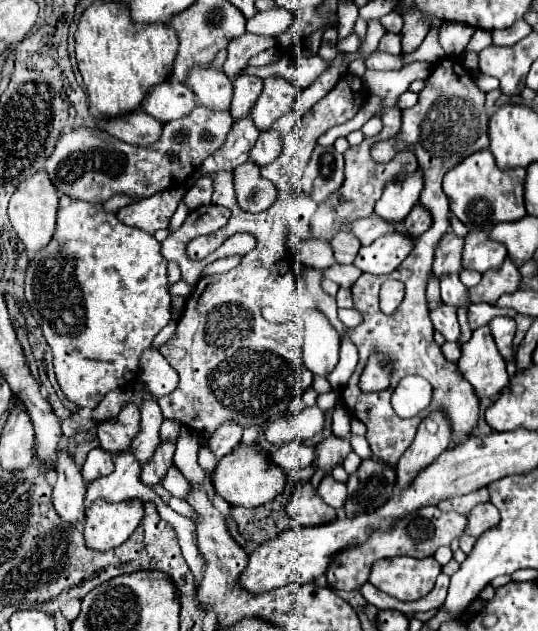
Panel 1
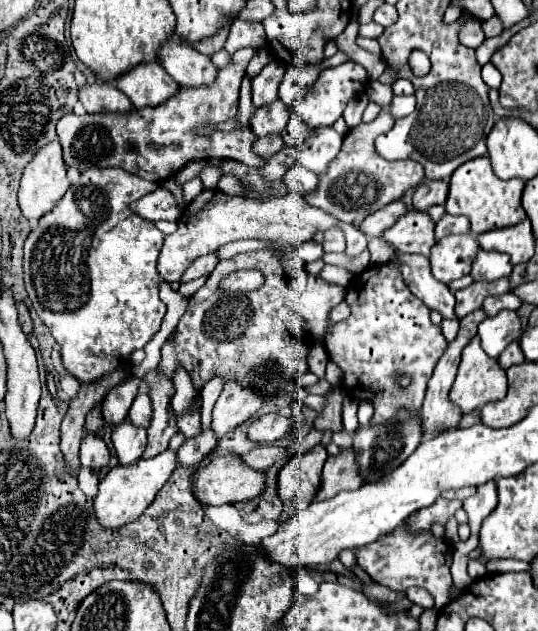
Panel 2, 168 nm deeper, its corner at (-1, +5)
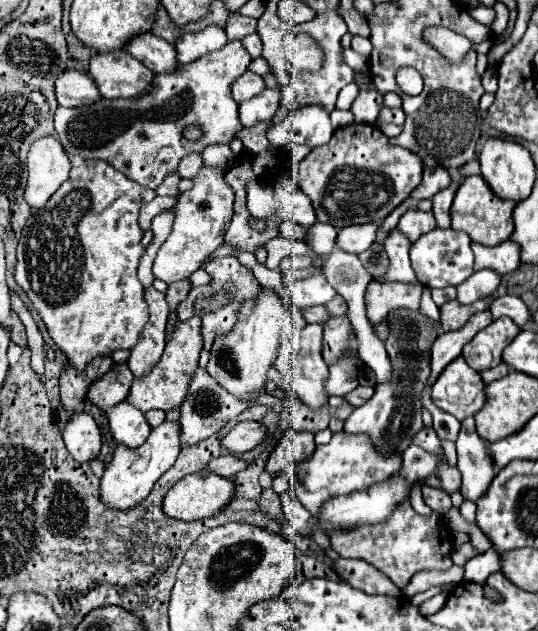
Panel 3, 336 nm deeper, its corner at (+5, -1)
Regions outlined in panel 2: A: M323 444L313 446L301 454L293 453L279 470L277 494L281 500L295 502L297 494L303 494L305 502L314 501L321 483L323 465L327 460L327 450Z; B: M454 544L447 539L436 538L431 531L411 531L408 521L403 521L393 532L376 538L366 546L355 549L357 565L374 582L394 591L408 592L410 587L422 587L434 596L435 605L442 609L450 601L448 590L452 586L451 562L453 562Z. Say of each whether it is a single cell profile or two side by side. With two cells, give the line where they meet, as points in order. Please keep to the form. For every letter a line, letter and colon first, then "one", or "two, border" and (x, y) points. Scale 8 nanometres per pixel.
A: one
B: one

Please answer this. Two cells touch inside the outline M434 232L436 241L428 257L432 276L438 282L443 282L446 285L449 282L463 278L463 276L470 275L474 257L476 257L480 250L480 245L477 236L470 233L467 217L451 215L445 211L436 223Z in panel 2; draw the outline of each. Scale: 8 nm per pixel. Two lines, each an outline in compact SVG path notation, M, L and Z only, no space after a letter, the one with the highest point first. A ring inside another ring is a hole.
M447 211L441 216L436 223L434 230L436 241L446 237L449 234L466 234L470 232L470 225L467 217L460 215L451 215Z
M470 232L449 234L435 241L428 257L432 276L446 285L470 275L474 257L479 250L477 236Z

